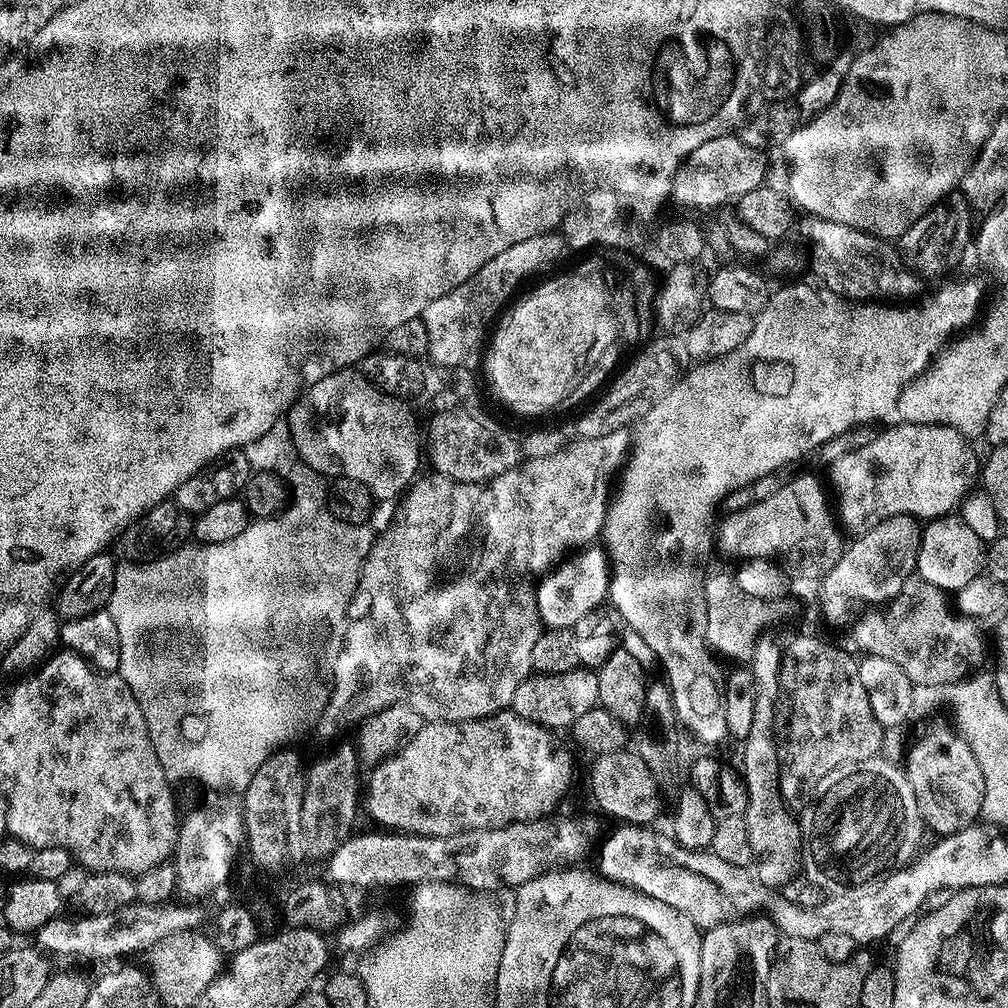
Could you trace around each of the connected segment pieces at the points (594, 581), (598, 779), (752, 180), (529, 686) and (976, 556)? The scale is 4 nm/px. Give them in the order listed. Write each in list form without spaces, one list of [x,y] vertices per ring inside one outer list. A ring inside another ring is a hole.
[[[588,546],[569,555],[537,583],[536,606],[540,623],[545,629],[571,630],[578,622],[578,618],[597,611],[607,601],[609,573],[606,571],[605,557],[601,549],[597,548]]]
[[[631,750],[623,752],[602,752],[595,757],[592,769],[588,772],[588,784],[592,787],[592,796],[599,811],[605,817],[613,816],[616,822],[628,826],[648,826],[660,812],[660,796],[656,792],[648,792],[654,785],[654,778],[642,758]]]
[[[736,134],[710,138],[710,142],[702,142],[696,150],[690,153],[688,157],[681,160],[678,170],[672,179],[671,199],[677,200],[684,208],[714,208],[719,209],[729,202],[735,202],[740,199],[742,194],[750,194],[750,190],[761,187],[764,180],[764,160],[757,149],[746,145],[741,137]]]
[[[577,666],[562,674],[530,674],[514,690],[511,711],[519,714],[524,720],[529,720],[535,724],[549,730],[556,728],[569,729],[573,721],[582,718],[586,710],[597,707],[598,698],[598,678],[591,668]]]
[[[936,518],[923,525],[920,540],[916,546],[916,559],[914,561],[914,572],[919,579],[930,582],[930,586],[940,588],[946,594],[959,592],[966,582],[970,582],[975,576],[982,572],[982,542],[970,526],[966,526],[959,518]]]

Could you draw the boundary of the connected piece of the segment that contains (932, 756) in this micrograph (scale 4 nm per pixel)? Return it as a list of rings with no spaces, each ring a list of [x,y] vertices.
[[[948,728],[930,729],[913,748],[911,745],[907,749],[908,761],[902,764],[916,799],[919,819],[923,823],[925,820],[940,836],[969,827],[975,821],[972,819],[980,816],[984,801],[982,770],[964,737]]]

